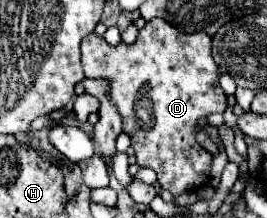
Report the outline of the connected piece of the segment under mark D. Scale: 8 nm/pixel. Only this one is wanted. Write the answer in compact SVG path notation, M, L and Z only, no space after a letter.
M155 18L139 30L137 42L131 46L123 42L119 46L109 46L101 36L89 34L89 38L81 42L81 56L85 78L103 78L109 82L111 102L121 114L123 132L131 138L137 164L141 168L155 170L161 188L169 190L173 196L205 186L210 181L211 154L197 144L195 126L201 116L225 112L227 108L227 96L217 84L219 72L211 56L211 38L201 32L179 32L177 28L165 24L165 20Z

